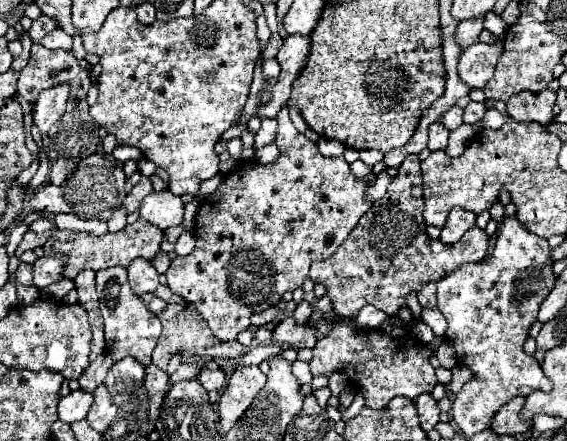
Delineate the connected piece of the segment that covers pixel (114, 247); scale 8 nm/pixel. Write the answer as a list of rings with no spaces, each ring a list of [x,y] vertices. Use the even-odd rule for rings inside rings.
[[[139,218],[135,224],[127,224],[121,232],[117,232],[117,234],[105,234],[101,238],[93,238],[89,234],[77,234],[77,232],[57,230],[55,228],[53,234],[51,234],[51,238],[45,242],[43,252],[45,252],[45,256],[65,254],[67,262],[65,262],[63,278],[73,280],[77,276],[77,272],[81,272],[81,270],[99,272],[99,270],[105,270],[105,268],[111,268],[111,266],[123,266],[123,268],[127,268],[137,258],[153,260],[155,254],[159,252],[161,240],[163,240],[163,232],[157,226],[149,224],[147,220]]]

